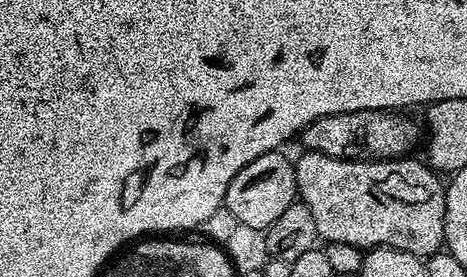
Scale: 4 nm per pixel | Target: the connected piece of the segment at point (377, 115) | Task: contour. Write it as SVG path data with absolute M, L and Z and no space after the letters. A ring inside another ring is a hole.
M359 110L358 112L338 112L334 116L322 116L314 120L301 130L298 135L298 142L304 145L305 151L313 150L322 156L341 158L351 162L371 162L373 160L395 160L413 153L416 141L421 141L422 126L412 118L407 118L407 113L395 110Z

